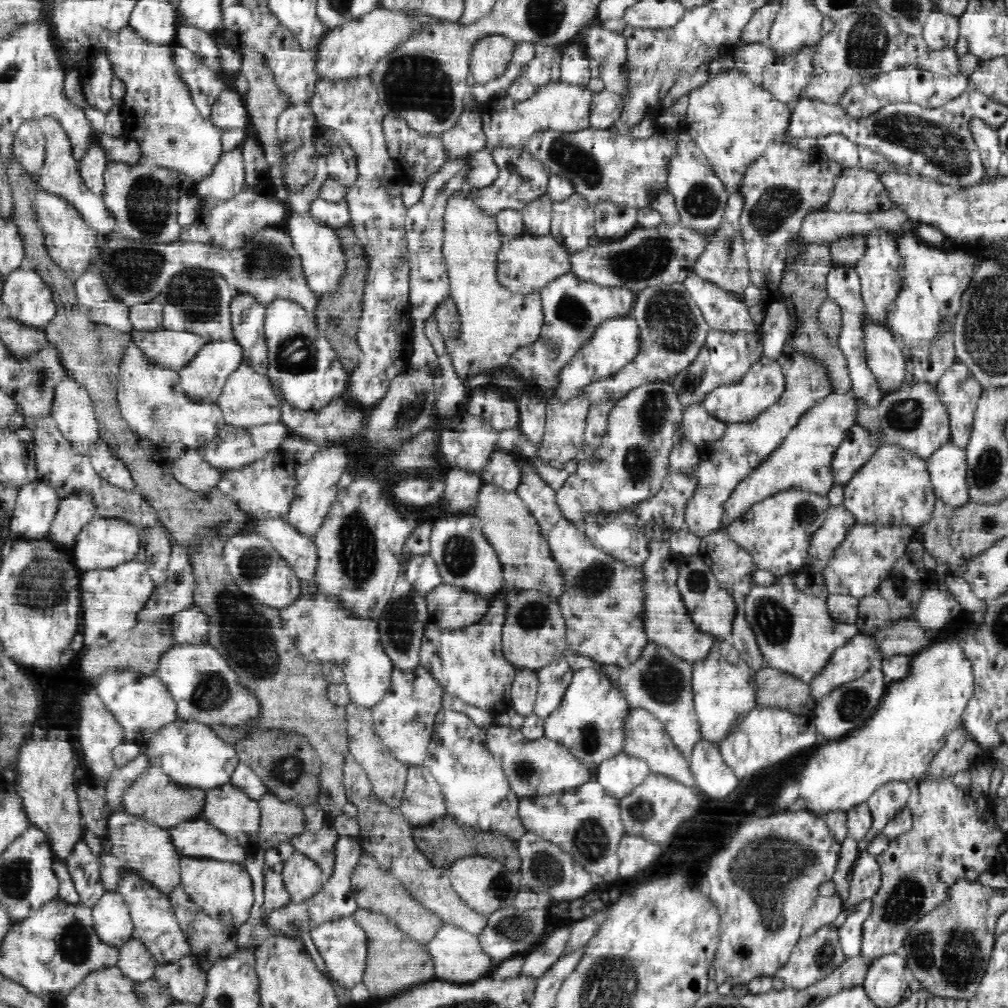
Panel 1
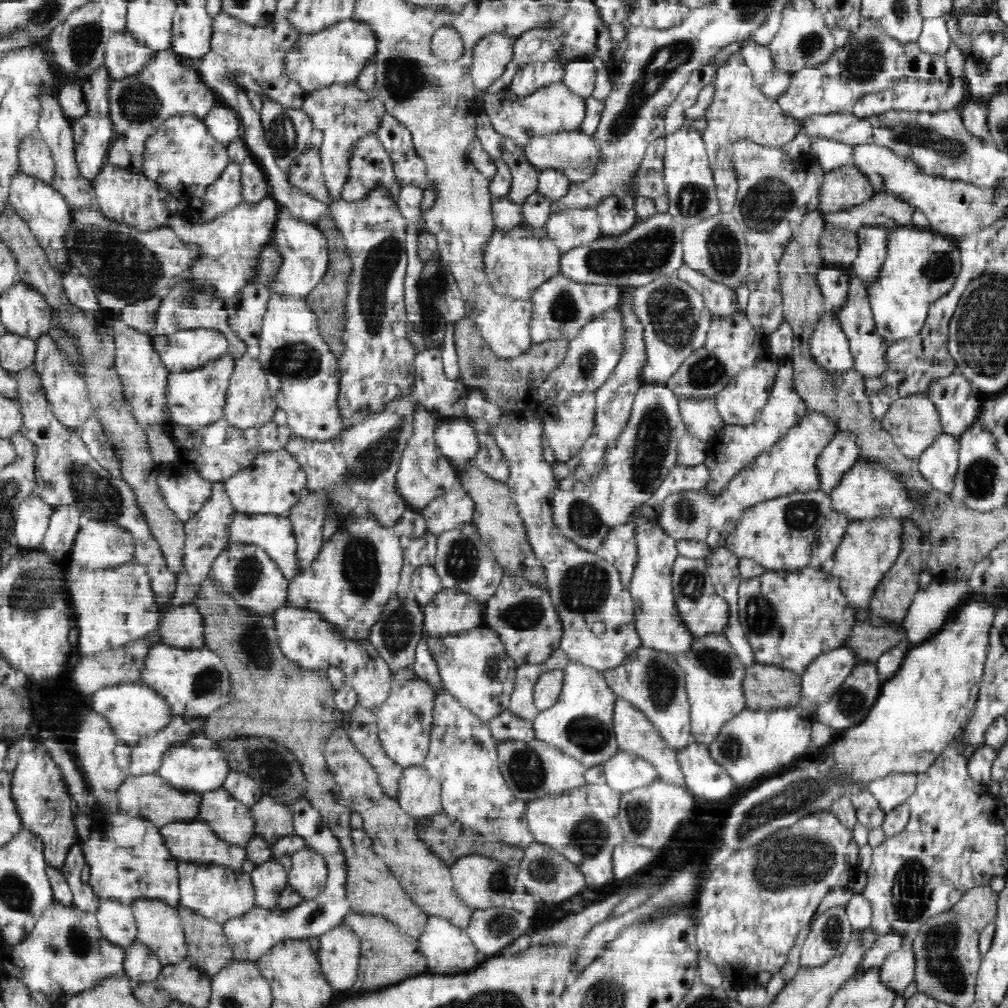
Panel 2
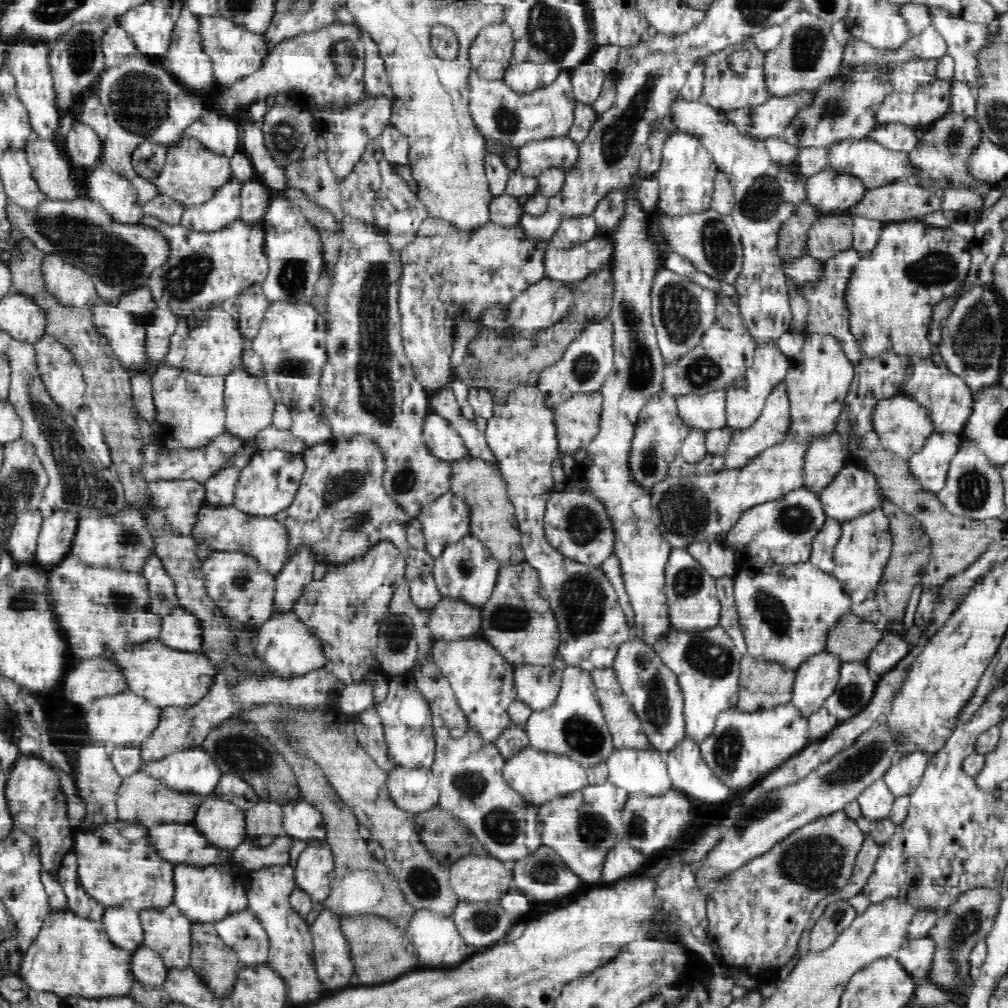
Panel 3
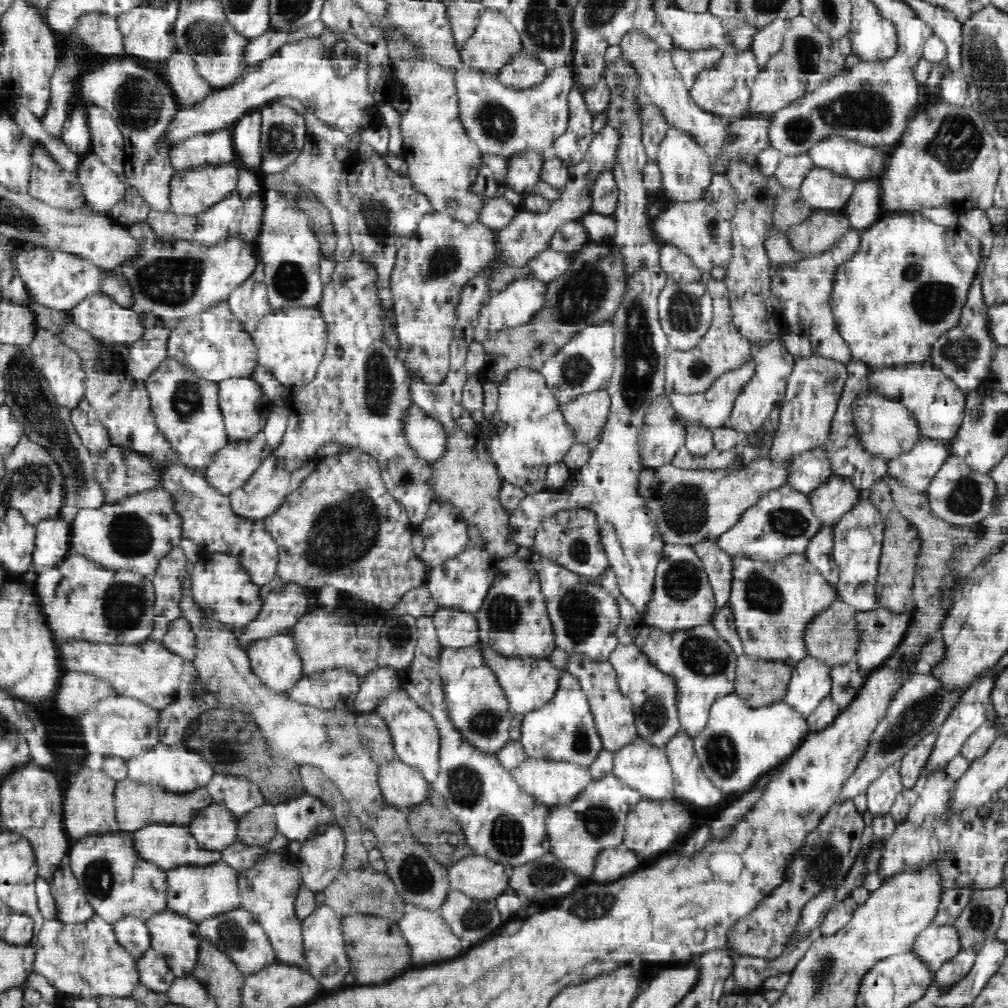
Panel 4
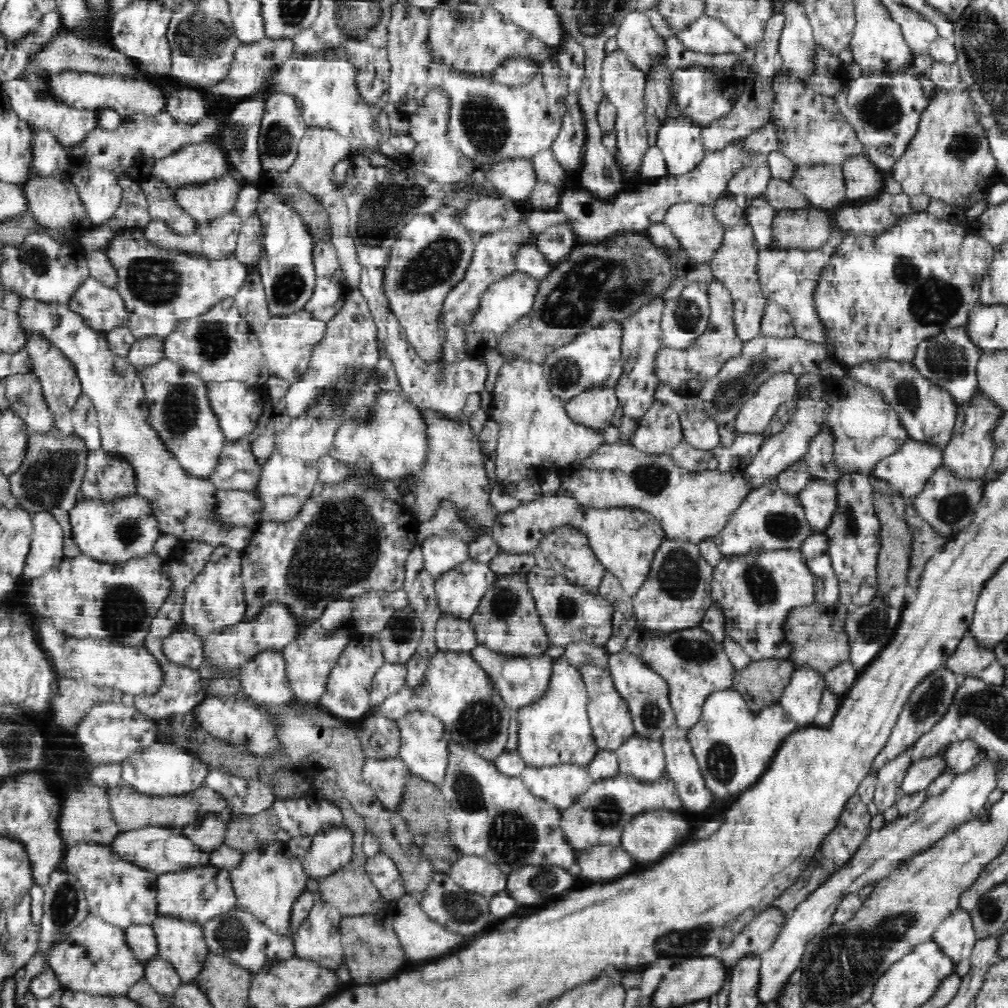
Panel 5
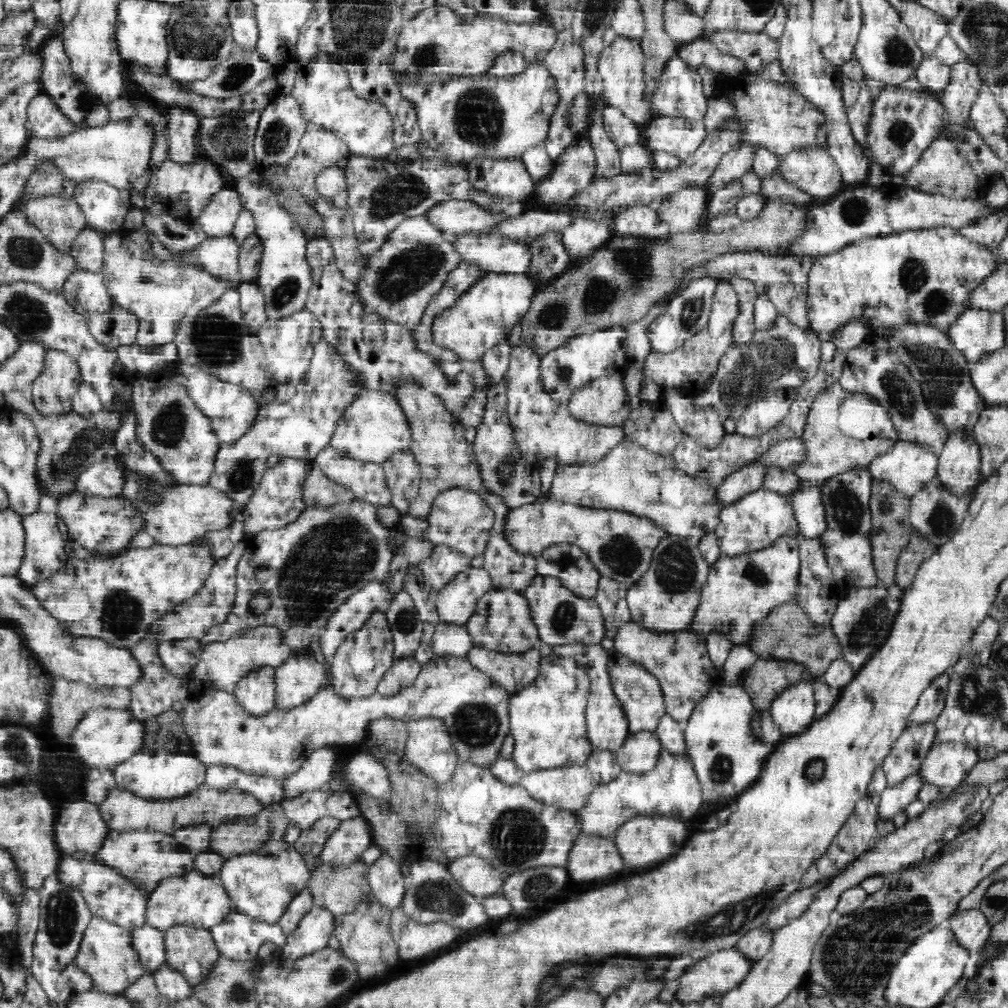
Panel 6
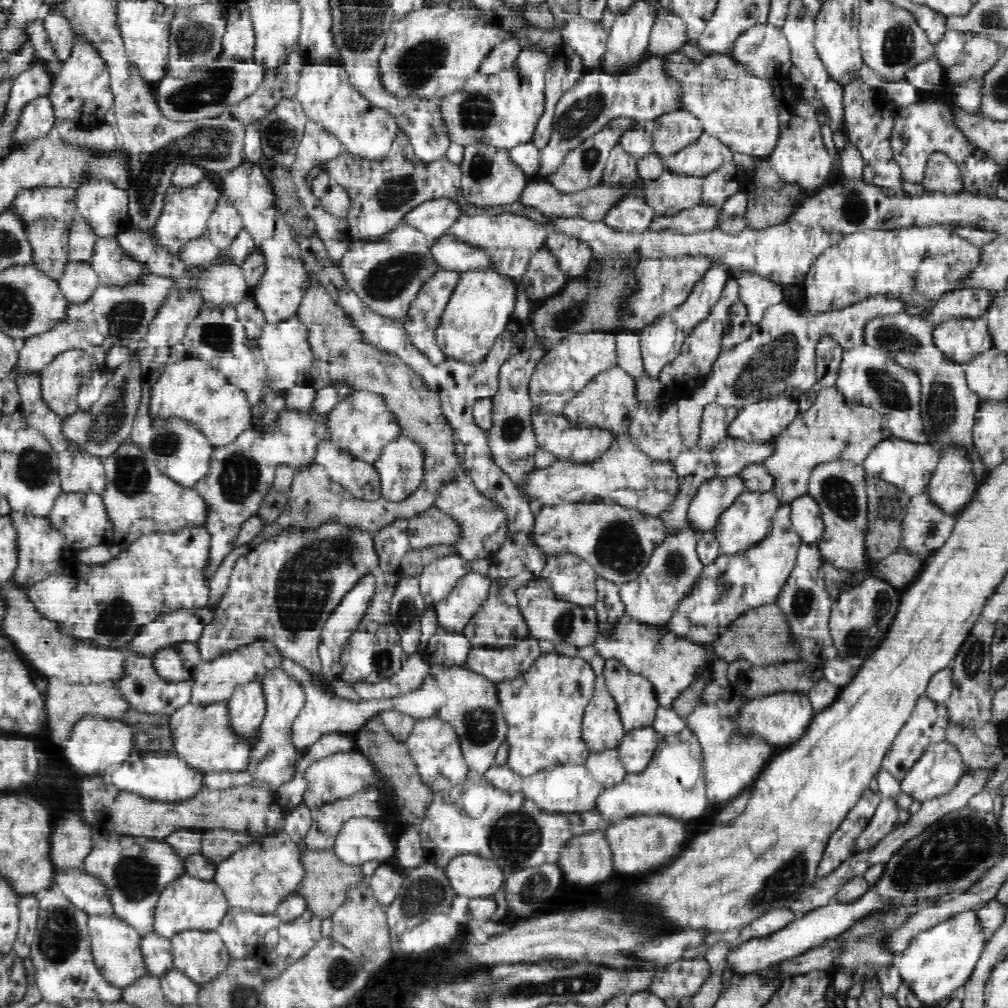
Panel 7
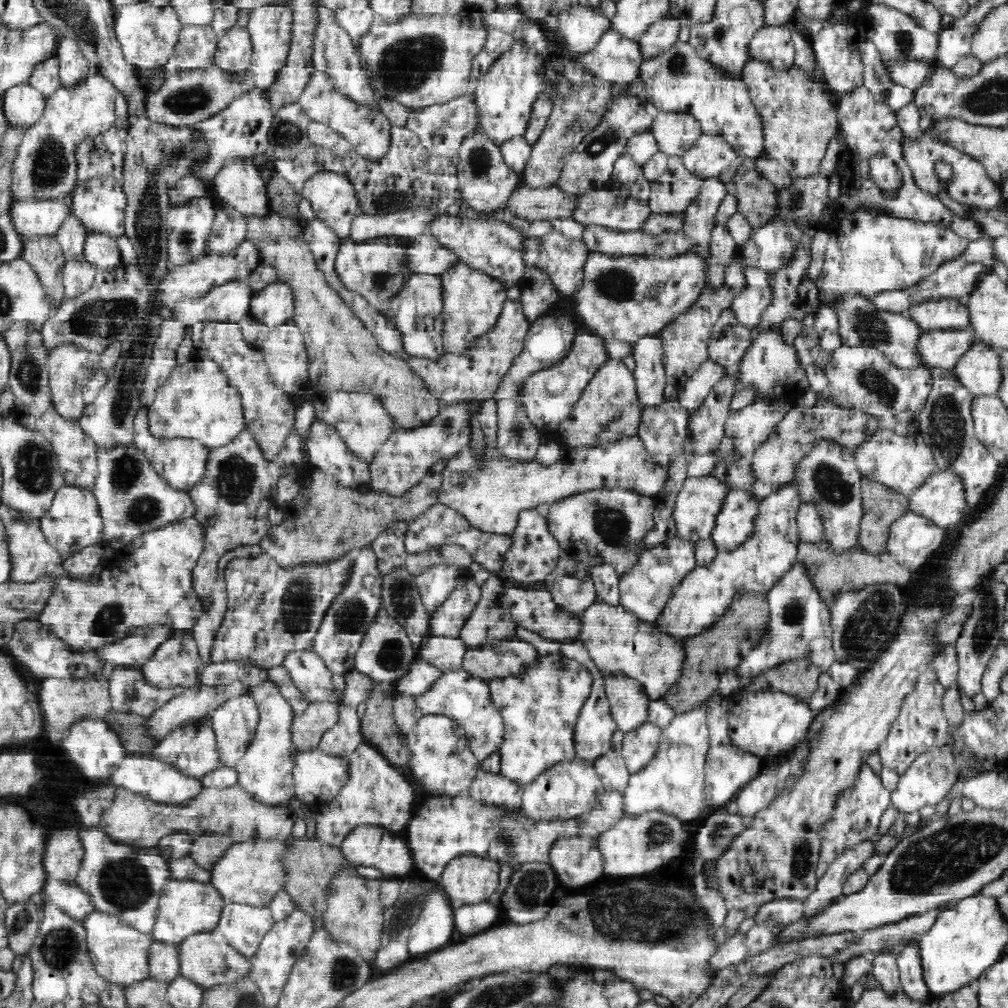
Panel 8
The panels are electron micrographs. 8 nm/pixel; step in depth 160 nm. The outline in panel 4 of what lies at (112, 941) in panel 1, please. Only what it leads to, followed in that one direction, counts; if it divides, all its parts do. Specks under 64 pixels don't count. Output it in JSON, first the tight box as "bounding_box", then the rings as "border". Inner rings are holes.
{"bounding_box":[113,916,151,959],"border":[[[126,916],[113,926],[118,942],[136,959],[151,949],[151,935],[146,924],[135,916]]]}

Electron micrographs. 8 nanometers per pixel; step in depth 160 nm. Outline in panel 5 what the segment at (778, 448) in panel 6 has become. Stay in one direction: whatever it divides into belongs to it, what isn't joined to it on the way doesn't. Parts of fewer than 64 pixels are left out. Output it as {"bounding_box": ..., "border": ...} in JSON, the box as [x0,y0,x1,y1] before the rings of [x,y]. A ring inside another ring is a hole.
{"bounding_box":[798,430,844,484],"border":[[[827,430],[818,431],[810,438],[804,456],[798,461],[813,478],[825,479],[834,484],[840,480],[840,476],[844,476],[844,473],[838,472],[831,464],[832,442],[832,436]]]}

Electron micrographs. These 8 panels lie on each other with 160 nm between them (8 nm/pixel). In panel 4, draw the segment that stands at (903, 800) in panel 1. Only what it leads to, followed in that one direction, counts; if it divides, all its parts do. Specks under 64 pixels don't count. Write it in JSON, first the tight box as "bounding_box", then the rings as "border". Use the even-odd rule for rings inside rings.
{"bounding_box":[900,734,936,788],"border":[[[936,734],[923,736],[914,748],[911,748],[902,758],[900,775],[905,788],[916,788],[921,770],[924,768],[928,755],[932,752],[936,742]]]}

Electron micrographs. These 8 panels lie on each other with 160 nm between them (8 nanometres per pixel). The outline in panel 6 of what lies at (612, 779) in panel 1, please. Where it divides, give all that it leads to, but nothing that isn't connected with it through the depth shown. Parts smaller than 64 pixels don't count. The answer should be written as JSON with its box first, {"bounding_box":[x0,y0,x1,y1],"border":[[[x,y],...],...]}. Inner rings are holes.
{"bounding_box":[614,731,661,773],"border":[[[638,731],[629,733],[624,744],[614,753],[624,772],[647,773],[653,770],[661,749],[655,731]]]}

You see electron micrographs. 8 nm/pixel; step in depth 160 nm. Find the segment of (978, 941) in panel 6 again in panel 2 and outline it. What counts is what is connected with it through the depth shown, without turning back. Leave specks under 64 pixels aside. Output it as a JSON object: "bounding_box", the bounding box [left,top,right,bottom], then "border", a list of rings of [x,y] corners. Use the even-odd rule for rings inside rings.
{"bounding_box":[880,947,916,994],"border":[[[912,947],[902,948],[884,960],[880,966],[884,982],[902,994],[915,981],[916,953]]]}

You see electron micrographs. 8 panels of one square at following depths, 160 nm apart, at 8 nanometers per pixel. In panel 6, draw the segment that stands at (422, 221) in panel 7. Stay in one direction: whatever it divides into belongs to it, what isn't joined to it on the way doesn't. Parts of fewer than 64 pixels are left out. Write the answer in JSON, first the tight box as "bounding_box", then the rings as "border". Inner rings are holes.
{"bounding_box":[423,199,506,238],"border":[[[450,199],[431,206],[423,214],[425,219],[442,234],[452,238],[457,235],[484,235],[506,214],[488,214],[470,201]]]}

